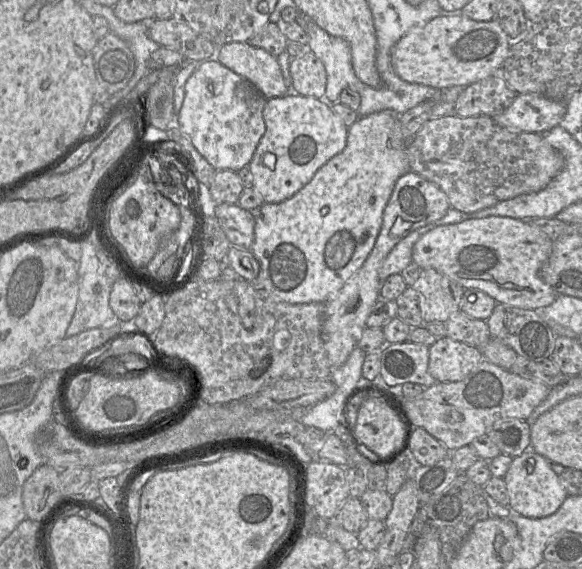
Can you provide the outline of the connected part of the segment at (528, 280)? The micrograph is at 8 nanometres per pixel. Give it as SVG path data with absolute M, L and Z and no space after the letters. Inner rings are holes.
M489 216L436 227L412 249L412 262L420 269L434 269L464 289L478 289L499 304L536 310L551 305L558 294L542 278L542 269L553 240L528 221Z

